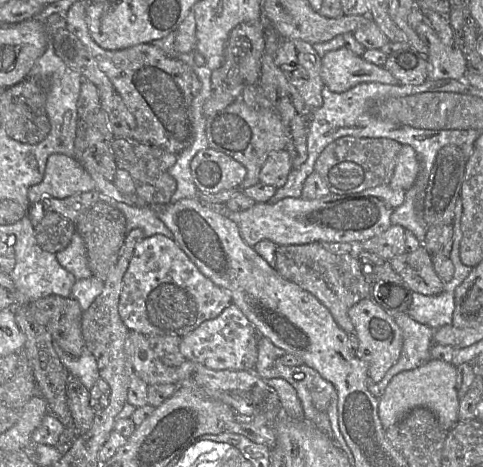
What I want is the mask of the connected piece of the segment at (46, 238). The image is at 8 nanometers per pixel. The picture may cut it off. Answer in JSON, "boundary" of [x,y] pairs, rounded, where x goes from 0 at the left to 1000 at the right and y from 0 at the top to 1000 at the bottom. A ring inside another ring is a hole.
{"boundary":[[[99,454],[70,484],[79,522],[93,537],[116,544],[135,533],[157,499],[155,478],[114,456]]]}

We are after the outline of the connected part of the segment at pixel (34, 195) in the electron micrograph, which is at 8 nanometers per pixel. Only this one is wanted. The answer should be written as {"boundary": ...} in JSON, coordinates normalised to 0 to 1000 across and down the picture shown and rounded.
{"boundary":[[[110,330],[97,343],[87,390],[60,403],[58,426],[68,437],[97,424],[135,426],[195,407],[190,379],[155,336]]]}

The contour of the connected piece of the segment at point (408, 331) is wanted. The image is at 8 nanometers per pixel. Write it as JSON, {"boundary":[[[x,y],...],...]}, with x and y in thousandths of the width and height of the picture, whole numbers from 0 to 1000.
{"boundary":[[[824,672],[816,677],[816,685],[832,711],[832,752],[820,779],[781,820],[785,833],[781,852],[785,854],[822,801],[861,790],[886,775],[892,769],[892,743],[899,739],[899,707],[886,698],[859,690],[843,672]]]}

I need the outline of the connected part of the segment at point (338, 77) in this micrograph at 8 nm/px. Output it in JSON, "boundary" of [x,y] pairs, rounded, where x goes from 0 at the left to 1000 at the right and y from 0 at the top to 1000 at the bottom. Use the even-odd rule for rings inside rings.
{"boundary":[[[712,99],[665,124],[665,167],[671,182],[694,199],[710,199],[760,176],[830,182],[795,143],[756,131]]]}

